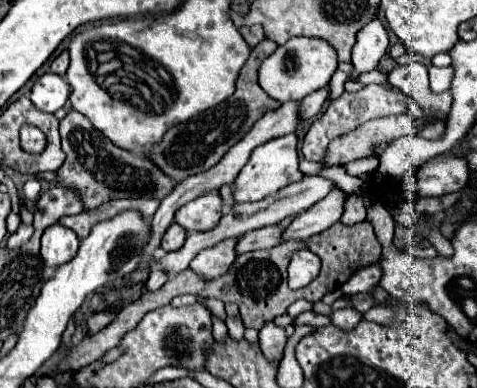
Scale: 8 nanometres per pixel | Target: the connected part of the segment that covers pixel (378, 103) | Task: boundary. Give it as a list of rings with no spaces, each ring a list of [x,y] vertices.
[[[371,83],[371,85],[365,85],[357,93],[343,93],[339,99],[331,101],[331,105],[323,113],[323,117],[317,119],[309,127],[309,131],[303,139],[301,151],[303,151],[305,159],[309,159],[309,161],[323,161],[327,157],[327,147],[331,141],[343,137],[345,133],[351,133],[353,129],[359,129],[361,125],[365,125],[365,121],[371,121],[377,117],[389,117],[389,115],[397,115],[397,113],[409,113],[413,107],[417,107],[417,103],[413,103],[413,99],[399,87],[387,89],[383,85]]]

